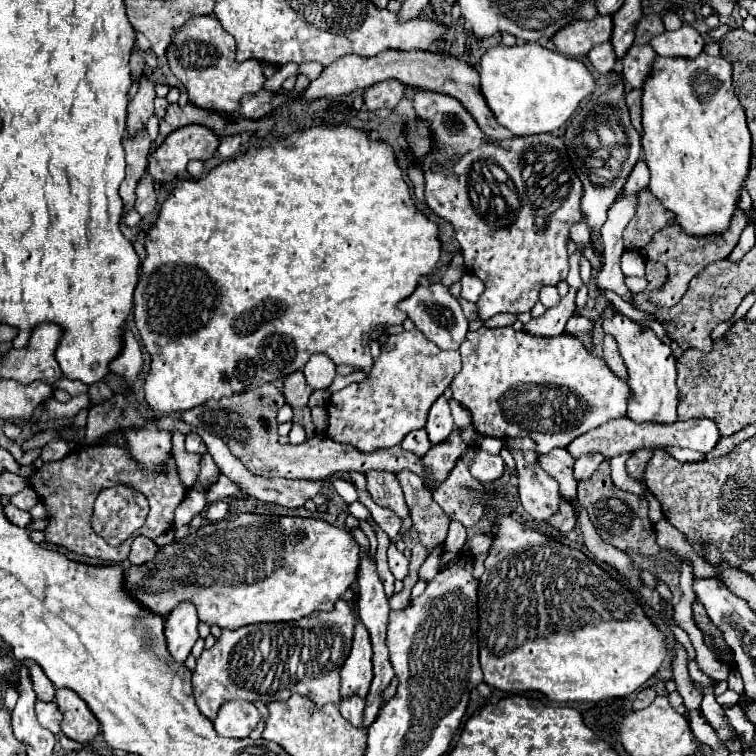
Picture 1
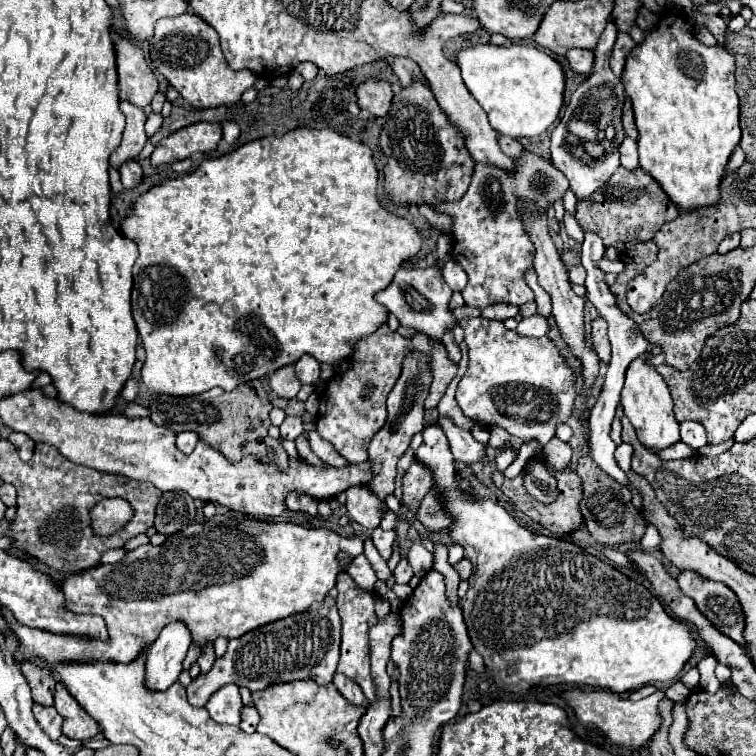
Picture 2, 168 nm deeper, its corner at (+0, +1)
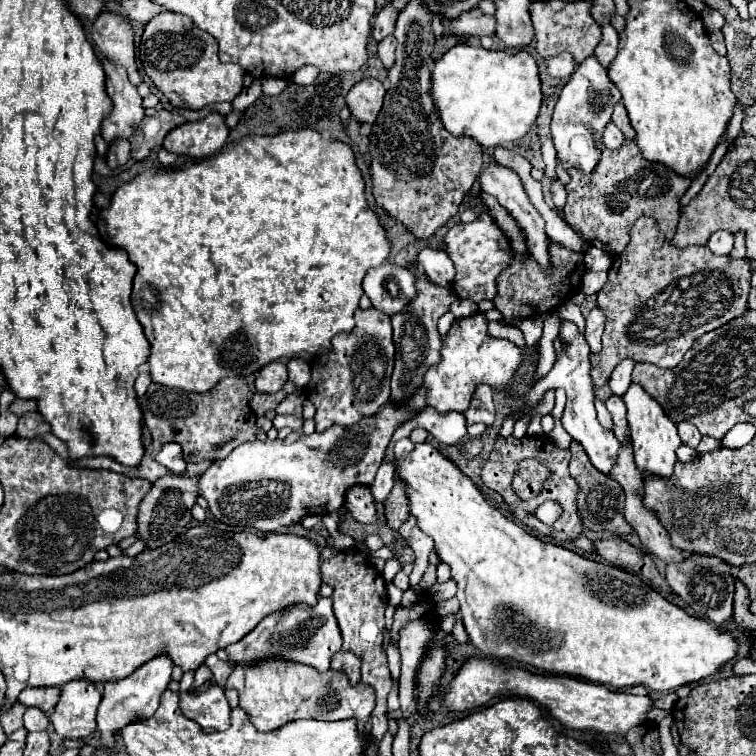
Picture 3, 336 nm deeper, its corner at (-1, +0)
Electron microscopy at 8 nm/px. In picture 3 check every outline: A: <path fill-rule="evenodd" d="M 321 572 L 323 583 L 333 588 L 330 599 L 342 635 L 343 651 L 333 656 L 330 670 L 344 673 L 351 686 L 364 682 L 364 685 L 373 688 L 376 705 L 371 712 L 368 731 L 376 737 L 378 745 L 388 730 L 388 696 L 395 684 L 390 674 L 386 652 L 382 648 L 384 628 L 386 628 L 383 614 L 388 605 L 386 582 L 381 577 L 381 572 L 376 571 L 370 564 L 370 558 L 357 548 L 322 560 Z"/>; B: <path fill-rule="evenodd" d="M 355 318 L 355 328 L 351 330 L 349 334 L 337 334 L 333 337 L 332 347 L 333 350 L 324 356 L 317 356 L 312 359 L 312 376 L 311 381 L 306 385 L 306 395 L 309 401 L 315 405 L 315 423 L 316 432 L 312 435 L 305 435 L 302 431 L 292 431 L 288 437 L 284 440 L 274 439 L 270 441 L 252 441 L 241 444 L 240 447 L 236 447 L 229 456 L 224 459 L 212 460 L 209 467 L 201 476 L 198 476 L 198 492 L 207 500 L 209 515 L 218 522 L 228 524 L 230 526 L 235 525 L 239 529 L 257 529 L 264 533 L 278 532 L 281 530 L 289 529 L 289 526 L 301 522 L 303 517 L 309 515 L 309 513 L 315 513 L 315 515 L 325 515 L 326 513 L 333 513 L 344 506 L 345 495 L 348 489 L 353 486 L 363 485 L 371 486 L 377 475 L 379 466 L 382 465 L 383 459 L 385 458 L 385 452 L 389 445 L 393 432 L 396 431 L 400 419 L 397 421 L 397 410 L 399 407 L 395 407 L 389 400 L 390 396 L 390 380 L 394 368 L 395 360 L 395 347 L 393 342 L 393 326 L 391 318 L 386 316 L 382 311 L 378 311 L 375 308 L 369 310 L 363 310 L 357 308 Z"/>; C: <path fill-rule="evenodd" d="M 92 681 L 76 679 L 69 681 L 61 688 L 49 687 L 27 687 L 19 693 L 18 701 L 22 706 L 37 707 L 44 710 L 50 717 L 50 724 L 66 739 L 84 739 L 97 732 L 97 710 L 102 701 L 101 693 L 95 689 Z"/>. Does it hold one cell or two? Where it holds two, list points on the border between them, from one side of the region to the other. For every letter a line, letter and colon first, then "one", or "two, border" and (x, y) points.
A: two, border (343, 651), (350, 652), (360, 660), (359, 671), (362, 681)
B: two, border (388, 399), (373, 416), (368, 416), (351, 427), (332, 424), (322, 432), (315, 432)
C: two, border (60, 688), (58, 700), (49, 714)

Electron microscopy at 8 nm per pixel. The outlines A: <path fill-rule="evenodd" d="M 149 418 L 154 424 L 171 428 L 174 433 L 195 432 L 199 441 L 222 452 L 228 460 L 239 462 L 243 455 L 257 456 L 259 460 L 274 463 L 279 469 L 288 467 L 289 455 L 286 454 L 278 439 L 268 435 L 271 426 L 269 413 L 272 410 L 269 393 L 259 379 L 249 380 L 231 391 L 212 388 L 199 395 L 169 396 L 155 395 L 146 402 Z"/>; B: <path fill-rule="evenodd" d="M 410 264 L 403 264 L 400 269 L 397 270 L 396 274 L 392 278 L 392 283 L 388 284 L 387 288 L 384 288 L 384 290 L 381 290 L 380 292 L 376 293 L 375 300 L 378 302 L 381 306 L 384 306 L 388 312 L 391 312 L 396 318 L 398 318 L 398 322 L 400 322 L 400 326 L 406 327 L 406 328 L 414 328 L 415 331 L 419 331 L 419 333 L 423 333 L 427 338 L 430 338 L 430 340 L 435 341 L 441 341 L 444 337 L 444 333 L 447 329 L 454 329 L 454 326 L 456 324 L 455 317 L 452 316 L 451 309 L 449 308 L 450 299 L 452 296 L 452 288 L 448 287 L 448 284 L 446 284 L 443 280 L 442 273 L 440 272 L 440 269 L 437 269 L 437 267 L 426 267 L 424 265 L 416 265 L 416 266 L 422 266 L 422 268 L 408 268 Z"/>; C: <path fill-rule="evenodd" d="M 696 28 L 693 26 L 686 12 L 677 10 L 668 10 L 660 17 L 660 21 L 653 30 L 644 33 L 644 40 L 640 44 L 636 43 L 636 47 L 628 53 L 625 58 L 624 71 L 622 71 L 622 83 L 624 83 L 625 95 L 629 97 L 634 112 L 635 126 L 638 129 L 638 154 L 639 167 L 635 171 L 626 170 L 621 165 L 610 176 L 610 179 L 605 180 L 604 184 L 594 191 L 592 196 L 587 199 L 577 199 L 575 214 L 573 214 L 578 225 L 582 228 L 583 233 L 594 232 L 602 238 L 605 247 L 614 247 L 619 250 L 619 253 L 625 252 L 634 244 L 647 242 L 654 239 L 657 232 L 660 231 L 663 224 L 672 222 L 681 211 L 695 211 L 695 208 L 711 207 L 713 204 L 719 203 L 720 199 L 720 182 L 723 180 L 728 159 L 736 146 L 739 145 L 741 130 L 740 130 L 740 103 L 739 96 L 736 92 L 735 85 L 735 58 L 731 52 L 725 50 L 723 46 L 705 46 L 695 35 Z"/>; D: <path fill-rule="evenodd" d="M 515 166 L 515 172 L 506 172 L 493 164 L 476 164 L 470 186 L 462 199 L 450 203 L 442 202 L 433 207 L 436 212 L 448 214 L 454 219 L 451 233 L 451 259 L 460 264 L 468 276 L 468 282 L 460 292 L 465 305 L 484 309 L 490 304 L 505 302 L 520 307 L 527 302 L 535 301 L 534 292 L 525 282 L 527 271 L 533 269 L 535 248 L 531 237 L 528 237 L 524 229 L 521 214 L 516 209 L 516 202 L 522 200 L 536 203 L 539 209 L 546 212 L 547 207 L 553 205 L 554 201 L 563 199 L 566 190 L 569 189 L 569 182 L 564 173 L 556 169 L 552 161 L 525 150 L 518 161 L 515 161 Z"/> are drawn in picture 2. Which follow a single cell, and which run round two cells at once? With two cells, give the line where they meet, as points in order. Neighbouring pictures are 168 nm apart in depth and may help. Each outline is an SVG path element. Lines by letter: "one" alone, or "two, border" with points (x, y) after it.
A: one
B: one
C: two, border (639, 167), (659, 184), (661, 190), (681, 210)
D: one

